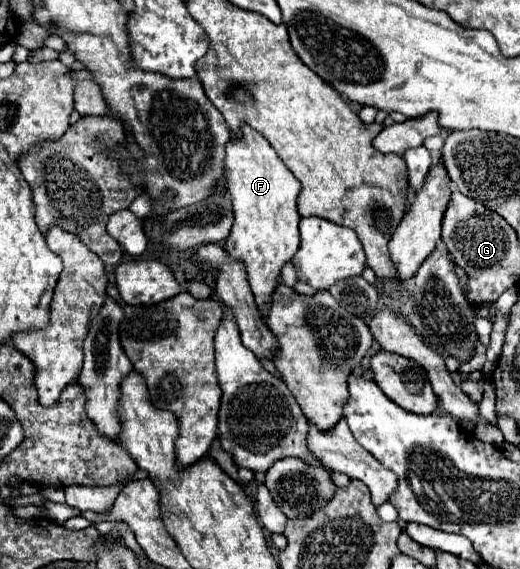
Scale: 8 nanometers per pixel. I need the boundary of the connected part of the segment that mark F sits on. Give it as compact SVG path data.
M250 125L240 127L240 137L230 137L226 143L224 159L224 183L232 197L234 225L226 239L226 249L232 257L246 263L248 281L256 297L256 305L266 315L272 291L278 285L280 267L292 259L298 251L300 235L296 211L296 199L300 193L300 181L284 167L272 145Z

